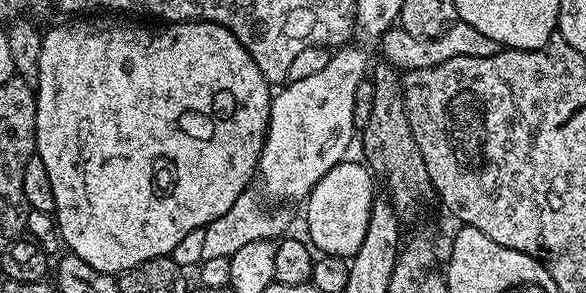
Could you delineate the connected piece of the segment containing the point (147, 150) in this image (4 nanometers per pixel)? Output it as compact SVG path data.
M83 16L78 20L67 20L64 26L55 26L51 31L46 31L41 44L35 95L35 154L41 164L45 164L45 172L49 172L49 184L53 184L53 221L59 225L59 234L67 245L66 249L85 260L89 268L97 268L97 272L102 274L118 276L145 260L170 255L189 232L225 216L235 201L242 194L248 193L247 185L251 178L253 182L256 177L263 138L267 134L272 97L272 87L265 76L261 76L261 68L253 64L253 56L245 52L241 40L237 40L233 32L216 22L140 24L135 20L116 20L111 16Z

